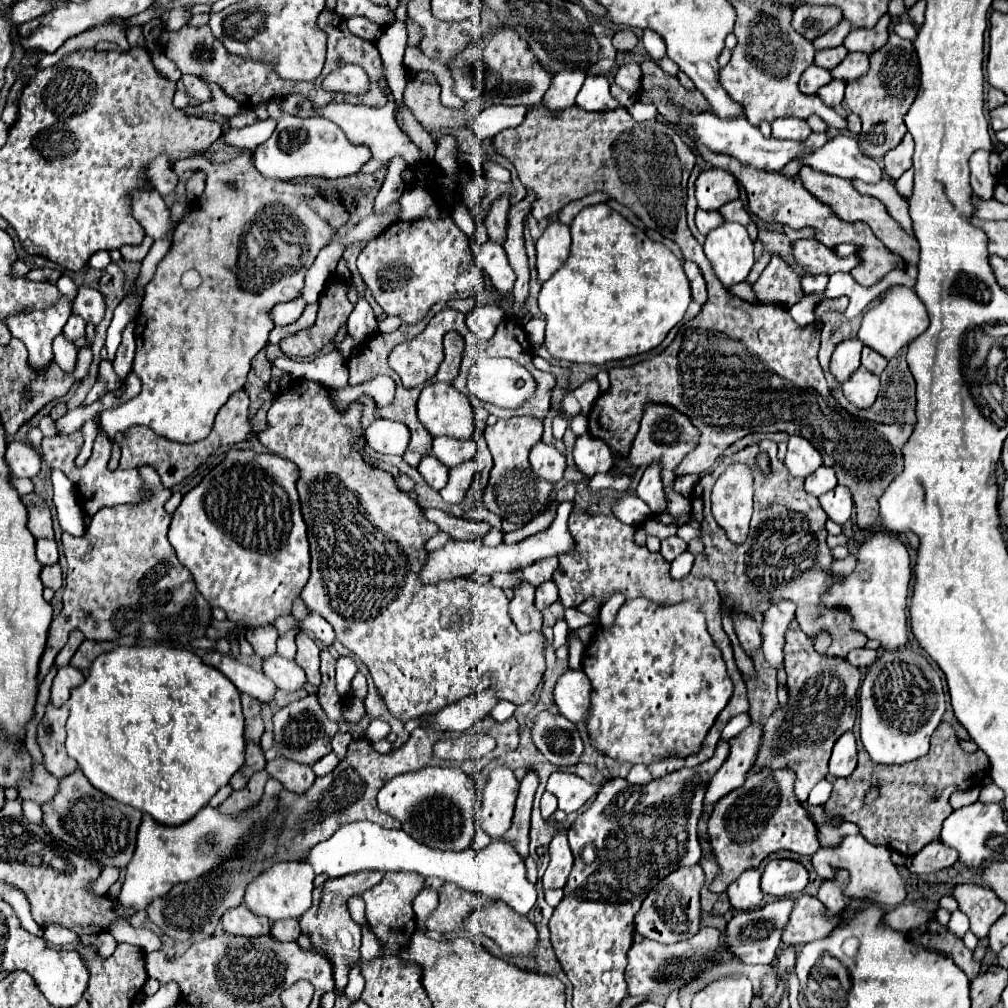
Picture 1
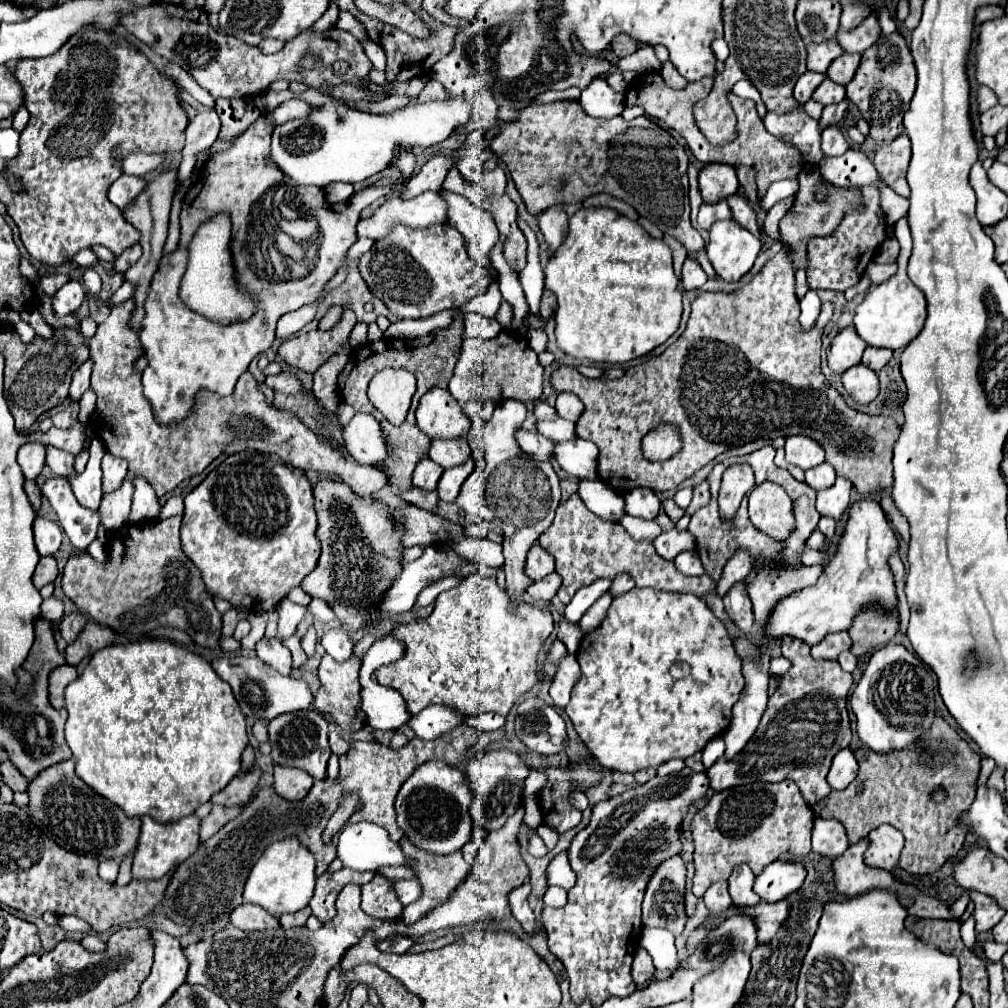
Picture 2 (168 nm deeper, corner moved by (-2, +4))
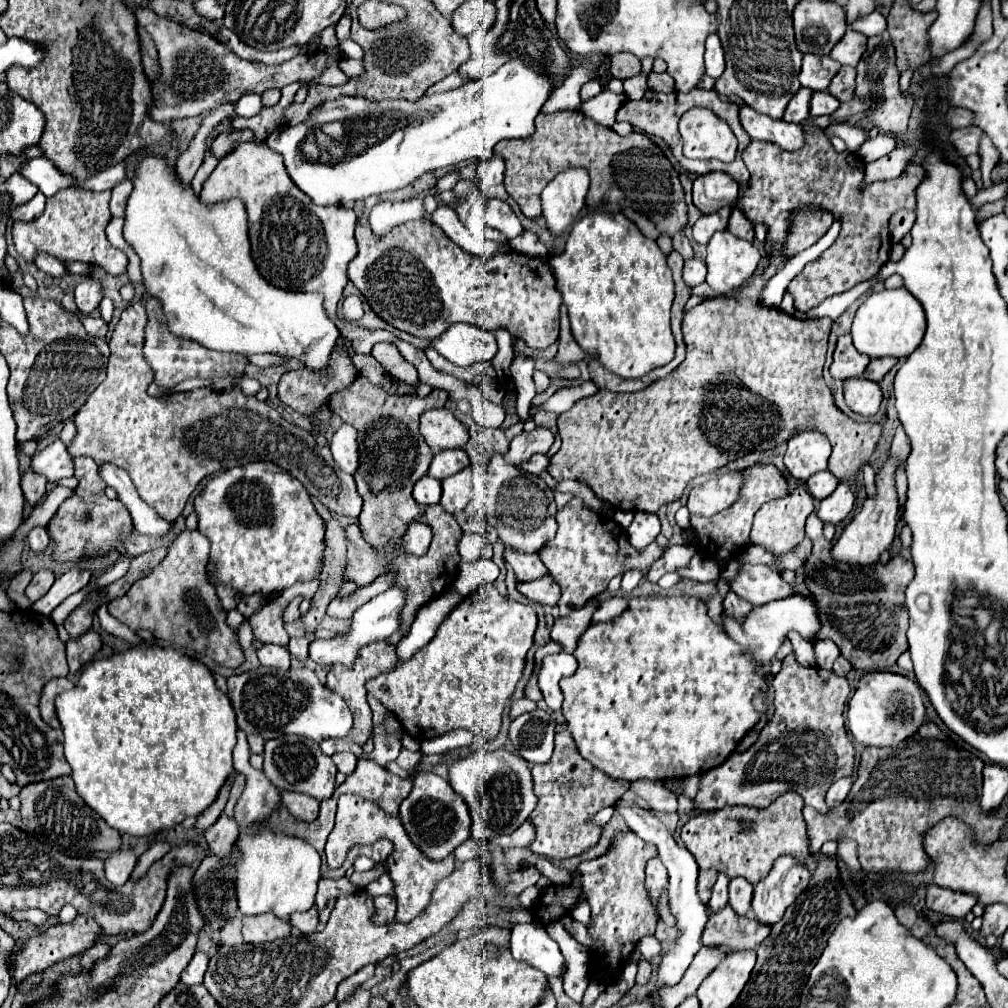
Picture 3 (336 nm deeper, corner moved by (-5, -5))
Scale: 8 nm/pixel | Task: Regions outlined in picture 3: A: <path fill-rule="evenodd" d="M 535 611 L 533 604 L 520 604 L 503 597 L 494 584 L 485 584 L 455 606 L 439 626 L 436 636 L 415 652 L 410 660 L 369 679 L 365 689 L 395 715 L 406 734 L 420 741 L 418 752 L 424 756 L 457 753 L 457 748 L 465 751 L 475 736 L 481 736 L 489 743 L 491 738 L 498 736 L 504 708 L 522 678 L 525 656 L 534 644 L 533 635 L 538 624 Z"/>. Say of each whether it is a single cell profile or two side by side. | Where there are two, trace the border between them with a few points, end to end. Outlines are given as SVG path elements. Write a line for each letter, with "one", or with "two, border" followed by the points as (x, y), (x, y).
A: two, border (475, 735), (470, 730), (456, 728), (420, 741)

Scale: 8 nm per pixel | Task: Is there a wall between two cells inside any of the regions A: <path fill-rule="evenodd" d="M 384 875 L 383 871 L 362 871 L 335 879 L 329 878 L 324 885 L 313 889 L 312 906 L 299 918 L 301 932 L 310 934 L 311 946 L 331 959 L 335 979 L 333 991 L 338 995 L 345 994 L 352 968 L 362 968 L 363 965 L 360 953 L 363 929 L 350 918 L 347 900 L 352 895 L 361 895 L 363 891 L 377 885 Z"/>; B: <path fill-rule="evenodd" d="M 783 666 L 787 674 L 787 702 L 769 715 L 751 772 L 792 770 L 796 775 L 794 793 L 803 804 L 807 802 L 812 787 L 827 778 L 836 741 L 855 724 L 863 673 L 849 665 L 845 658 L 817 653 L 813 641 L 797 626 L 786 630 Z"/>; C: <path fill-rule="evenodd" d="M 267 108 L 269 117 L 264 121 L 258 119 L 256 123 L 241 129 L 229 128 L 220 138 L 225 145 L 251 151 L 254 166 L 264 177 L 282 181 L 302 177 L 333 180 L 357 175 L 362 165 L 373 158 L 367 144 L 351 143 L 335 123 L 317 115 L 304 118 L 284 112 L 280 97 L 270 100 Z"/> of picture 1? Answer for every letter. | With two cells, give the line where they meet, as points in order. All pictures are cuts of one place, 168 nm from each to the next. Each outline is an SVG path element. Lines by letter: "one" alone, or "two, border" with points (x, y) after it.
A: one
B: one
C: two, border (269, 117), (276, 122), (275, 128), (266, 140), (252, 152)

